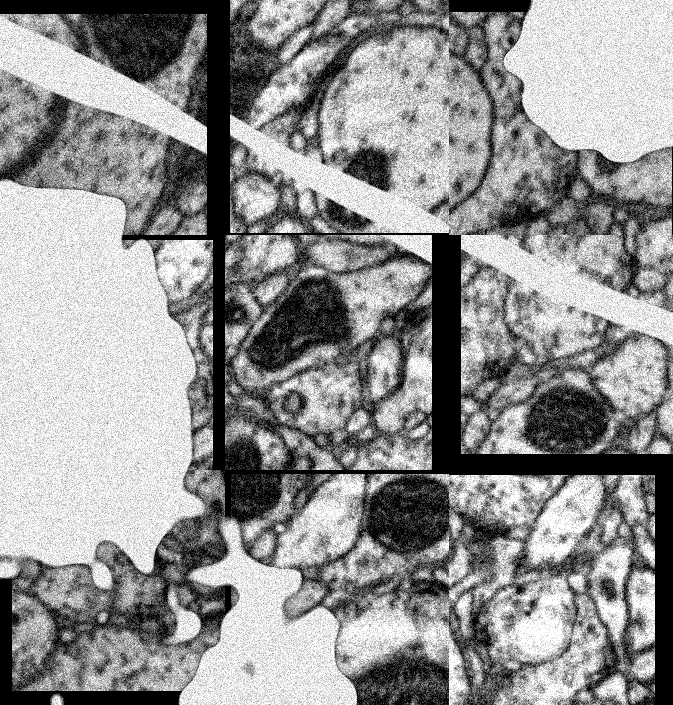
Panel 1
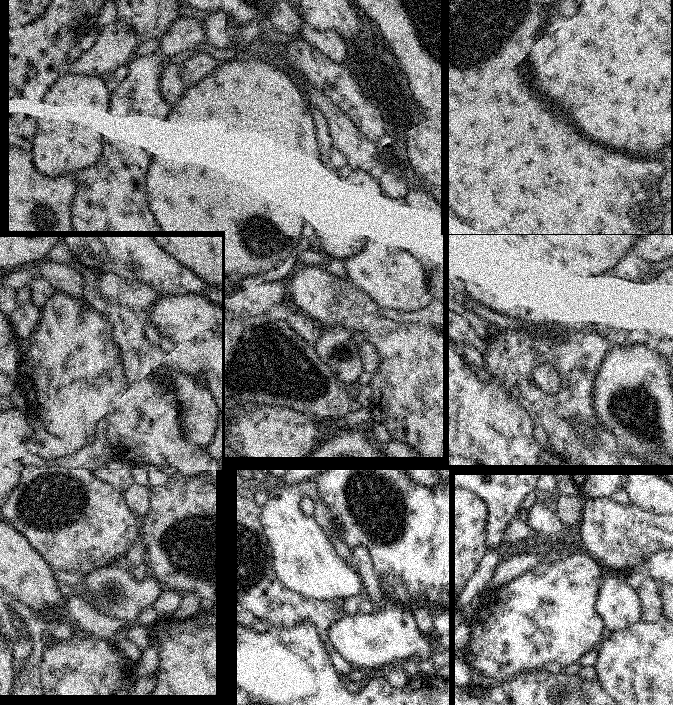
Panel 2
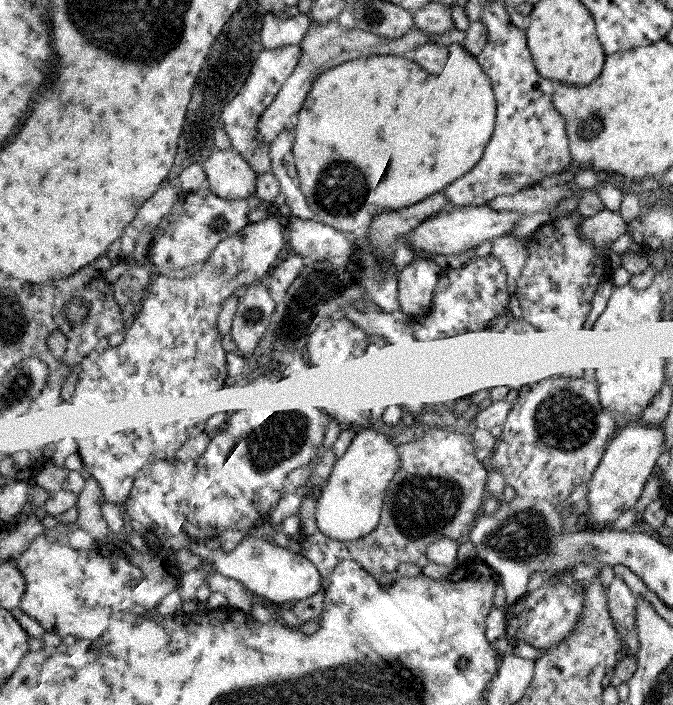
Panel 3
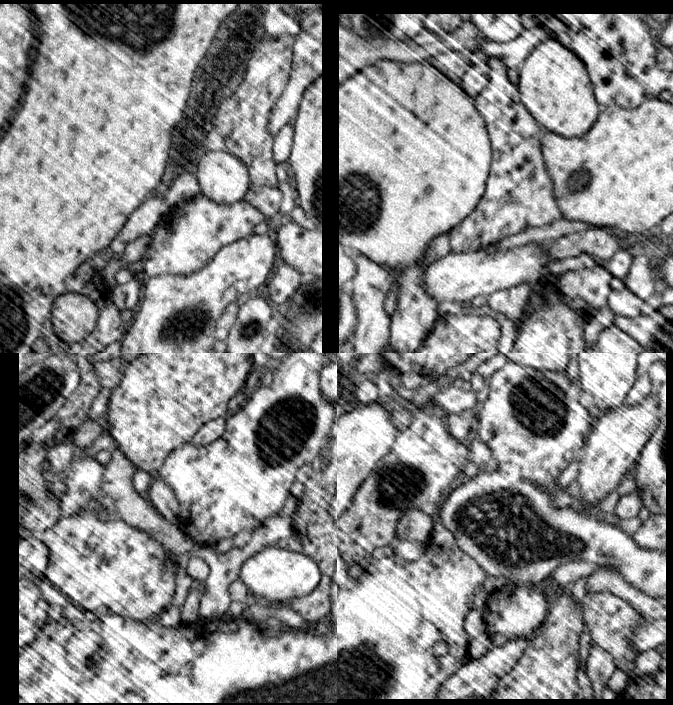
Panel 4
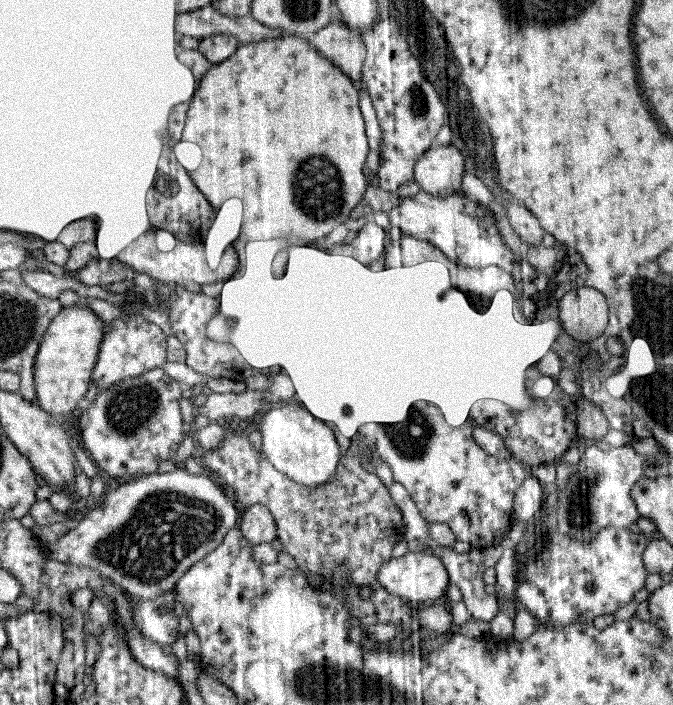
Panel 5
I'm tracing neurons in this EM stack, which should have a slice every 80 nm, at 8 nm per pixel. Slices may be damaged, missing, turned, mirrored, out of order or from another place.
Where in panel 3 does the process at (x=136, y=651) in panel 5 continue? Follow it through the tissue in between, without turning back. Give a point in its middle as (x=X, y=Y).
(x=509, y=684)

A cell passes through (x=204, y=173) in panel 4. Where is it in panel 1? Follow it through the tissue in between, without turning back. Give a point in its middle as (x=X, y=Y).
(x=254, y=199)

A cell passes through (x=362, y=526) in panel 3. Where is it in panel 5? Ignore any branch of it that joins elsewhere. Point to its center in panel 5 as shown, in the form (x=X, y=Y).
(x=297, y=444)

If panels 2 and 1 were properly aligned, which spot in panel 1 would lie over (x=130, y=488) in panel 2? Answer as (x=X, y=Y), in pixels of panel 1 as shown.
(x=479, y=420)

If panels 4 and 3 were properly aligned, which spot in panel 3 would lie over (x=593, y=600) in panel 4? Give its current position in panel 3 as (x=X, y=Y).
(x=612, y=604)

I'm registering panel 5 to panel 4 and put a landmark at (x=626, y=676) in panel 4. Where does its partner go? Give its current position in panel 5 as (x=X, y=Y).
(x=39, y=682)

